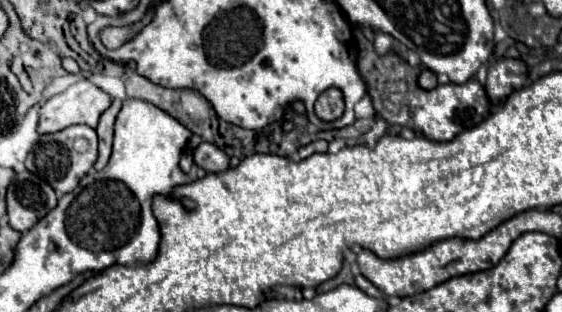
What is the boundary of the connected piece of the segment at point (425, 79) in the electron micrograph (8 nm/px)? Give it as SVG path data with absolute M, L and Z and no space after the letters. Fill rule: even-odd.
M422 70L420 76L418 76L418 84L420 84L424 90L436 88L436 86L438 86L438 82L436 82L436 74L430 72L430 70Z

